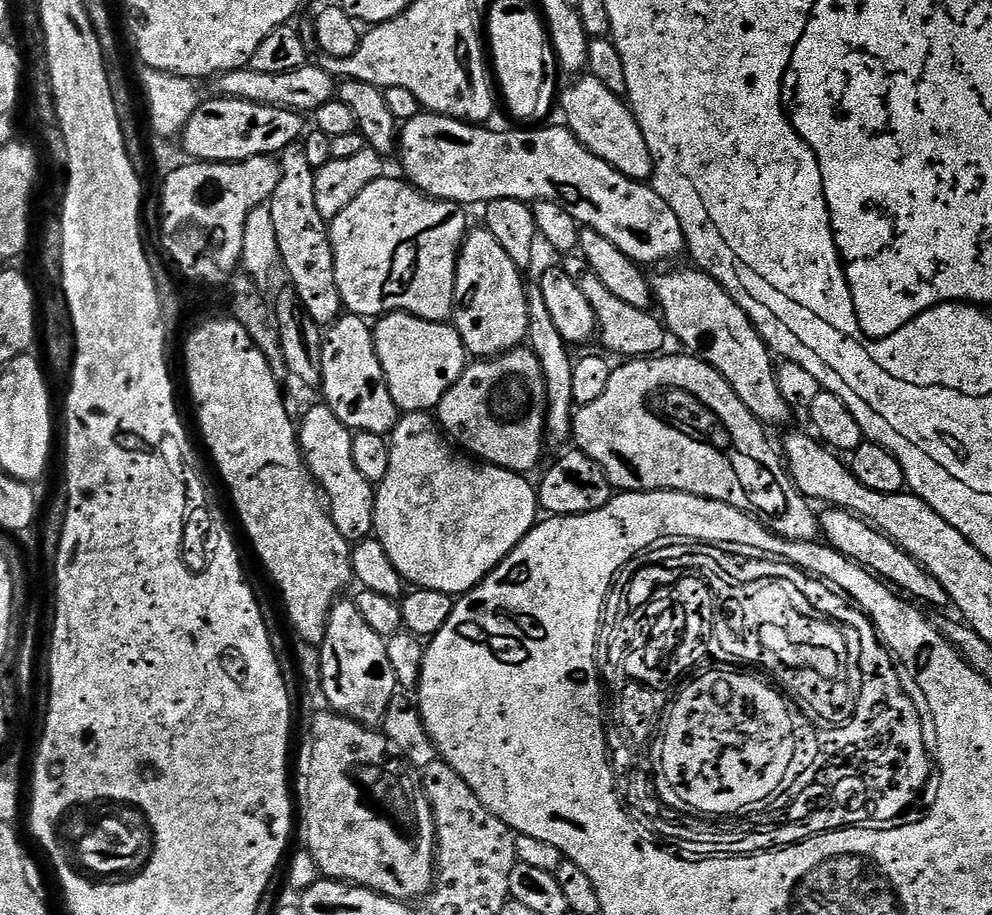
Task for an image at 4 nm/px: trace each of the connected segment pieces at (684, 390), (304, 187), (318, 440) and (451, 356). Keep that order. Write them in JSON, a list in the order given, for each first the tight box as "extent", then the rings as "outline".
[{"extent":[572,354,821,542],"outline":[[[657,354],[651,358],[632,358],[619,368],[613,367],[610,374],[610,382],[606,382],[606,391],[602,393],[602,398],[594,402],[577,407],[572,417],[572,440],[575,447],[581,452],[585,452],[602,470],[608,475],[608,480],[613,489],[626,492],[685,492],[701,496],[707,500],[717,500],[723,504],[729,504],[738,509],[739,512],[746,512],[754,520],[759,520],[765,528],[771,528],[777,536],[784,540],[803,540],[812,542],[821,535],[820,518],[817,509],[810,503],[807,496],[803,496],[792,483],[792,477],[785,465],[782,463],[782,456],[779,451],[772,449],[772,444],[768,441],[765,425],[757,420],[750,410],[734,394],[734,390],[726,382],[726,378],[720,371],[707,364],[695,354],[683,354],[684,356],[668,356],[669,354]]]},{"extent":[270,143,345,326],"outline":[[[294,143],[279,153],[280,181],[274,190],[270,207],[274,234],[280,251],[278,260],[292,279],[291,287],[299,296],[305,311],[319,326],[331,326],[345,311],[336,281],[336,259],[332,249],[332,233],[329,221],[318,214],[318,202],[314,202],[314,178],[316,173],[306,162],[306,154],[299,143]]]},{"extent":[299,406,376,542],"outline":[[[327,406],[319,407],[308,408],[299,421],[300,451],[304,453],[304,462],[308,465],[309,472],[312,473],[312,479],[322,489],[323,495],[330,505],[330,515],[334,526],[338,526],[338,534],[342,534],[342,538],[346,538],[350,542],[367,540],[374,532],[374,514],[376,513],[374,485],[366,478],[362,478],[362,474],[358,472],[358,466],[355,465],[354,450],[352,449],[353,433]]]},{"extent":[374,312,466,413],"outline":[[[390,312],[375,321],[374,335],[388,389],[401,413],[439,409],[442,398],[466,367],[466,349],[455,327],[448,322],[423,320],[409,312]]]}]

